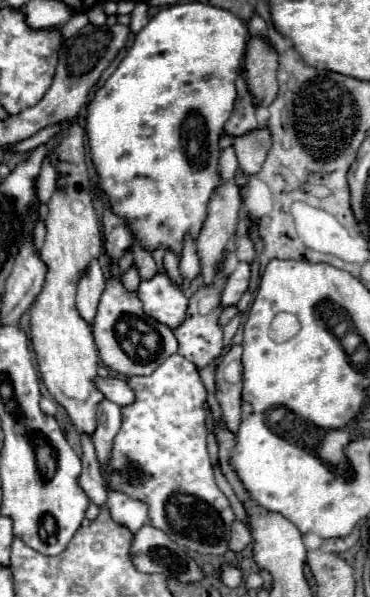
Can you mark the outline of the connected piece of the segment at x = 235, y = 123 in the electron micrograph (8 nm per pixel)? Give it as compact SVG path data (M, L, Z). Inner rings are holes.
M239 76L237 78L237 102L233 108L233 114L229 116L229 120L225 122L223 130L229 136L243 136L251 130L257 130L257 120L255 120L255 106L251 102L251 94L247 90L245 78Z

